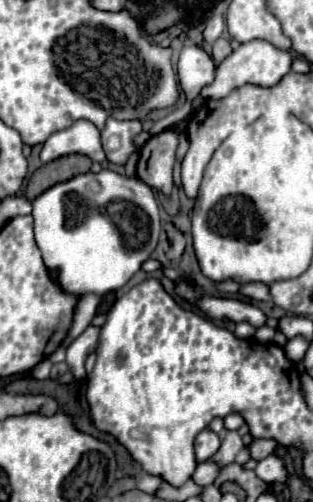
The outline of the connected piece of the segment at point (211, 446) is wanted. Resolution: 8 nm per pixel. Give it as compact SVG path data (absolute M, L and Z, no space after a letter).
M204 429L202 433L198 433L196 441L194 441L194 451L196 451L196 459L202 463L202 461L208 461L220 447L220 439L218 435L212 431L212 429Z

